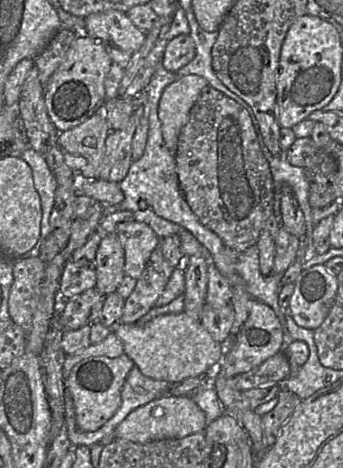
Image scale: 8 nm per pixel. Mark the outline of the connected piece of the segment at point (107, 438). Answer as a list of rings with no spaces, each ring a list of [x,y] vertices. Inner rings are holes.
[[[65,388],[64,396],[64,417],[66,424],[66,433],[72,446],[87,446],[100,443],[106,445],[114,440],[113,433],[105,433],[103,426],[93,432],[84,432],[76,424],[75,410],[73,400]]]

